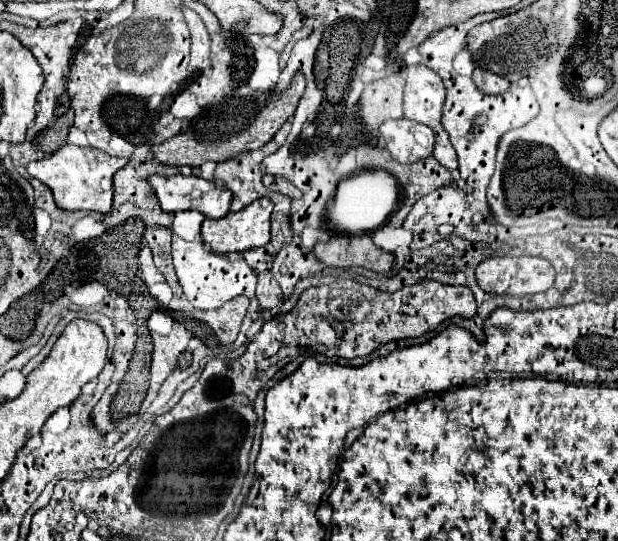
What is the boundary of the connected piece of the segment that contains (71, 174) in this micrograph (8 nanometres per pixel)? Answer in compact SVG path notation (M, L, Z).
M65 144L55 154L39 162L31 162L27 166L27 172L51 188L55 204L61 210L95 210L101 214L109 214L113 202L113 174L125 164L127 158L115 158L95 148Z

